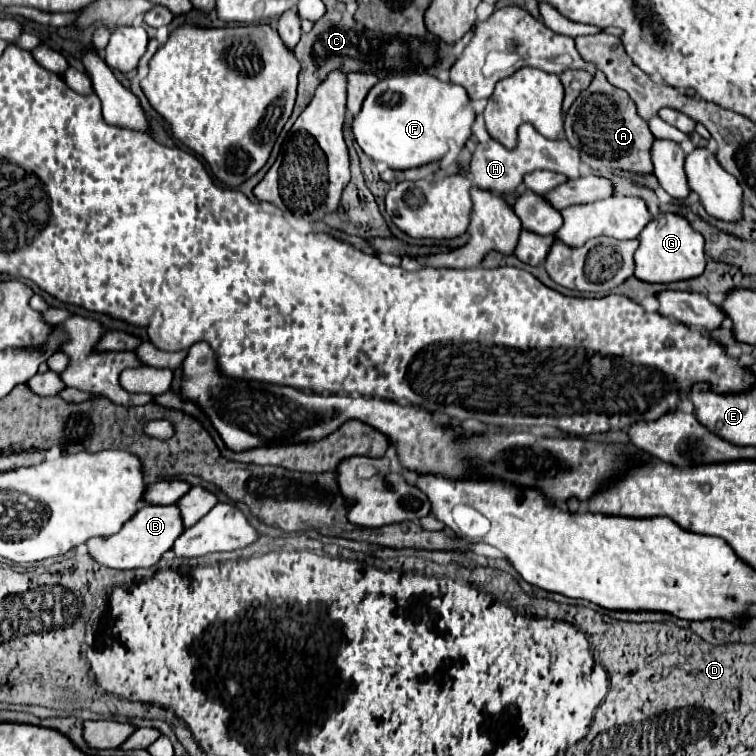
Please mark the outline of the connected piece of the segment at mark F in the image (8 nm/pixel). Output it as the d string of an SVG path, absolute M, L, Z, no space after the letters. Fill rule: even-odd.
M406 74L380 80L370 90L352 130L366 156L394 170L408 170L442 160L452 146L464 148L472 138L474 120L476 112L462 86L440 82L430 74Z

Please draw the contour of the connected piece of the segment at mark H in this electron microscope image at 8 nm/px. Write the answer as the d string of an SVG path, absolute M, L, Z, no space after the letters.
M524 124L518 130L518 146L514 150L502 148L502 144L498 144L496 140L490 140L488 144L478 144L474 154L472 154L472 162L470 162L470 170L474 174L474 184L478 188L484 190L492 190L492 192L518 192L518 188L522 188L522 176L526 172L532 170L552 170L558 174L564 174L568 180L574 180L580 176L580 156L578 150L568 146L568 140L546 140L544 136L540 136L530 124Z

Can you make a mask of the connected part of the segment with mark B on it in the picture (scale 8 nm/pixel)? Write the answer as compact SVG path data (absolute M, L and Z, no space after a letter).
M146 504L136 512L134 520L128 520L120 532L108 536L108 538L94 538L88 540L90 554L96 562L108 566L108 568L150 568L154 566L164 552L168 552L174 546L174 540L184 532L184 522L180 516L180 508L176 504L167 506Z

